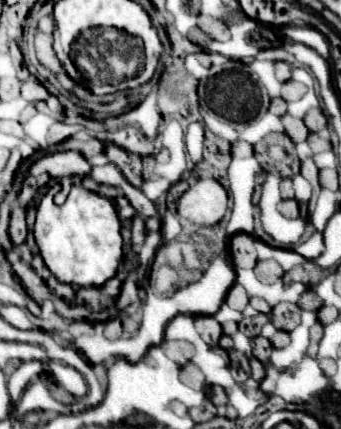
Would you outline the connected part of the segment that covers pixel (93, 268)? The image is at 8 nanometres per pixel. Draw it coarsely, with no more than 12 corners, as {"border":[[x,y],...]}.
{"border":[[54,184],[34,238],[48,270],[102,286],[122,260],[110,198]]}

